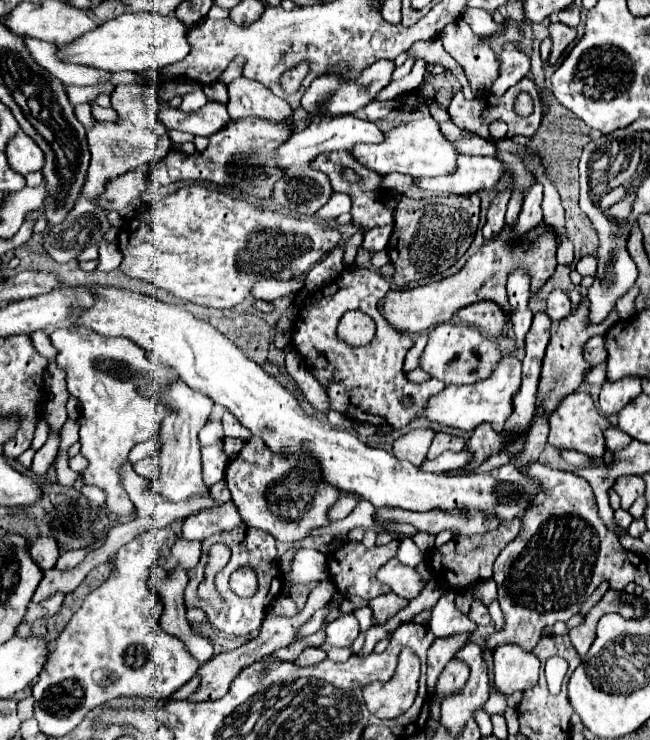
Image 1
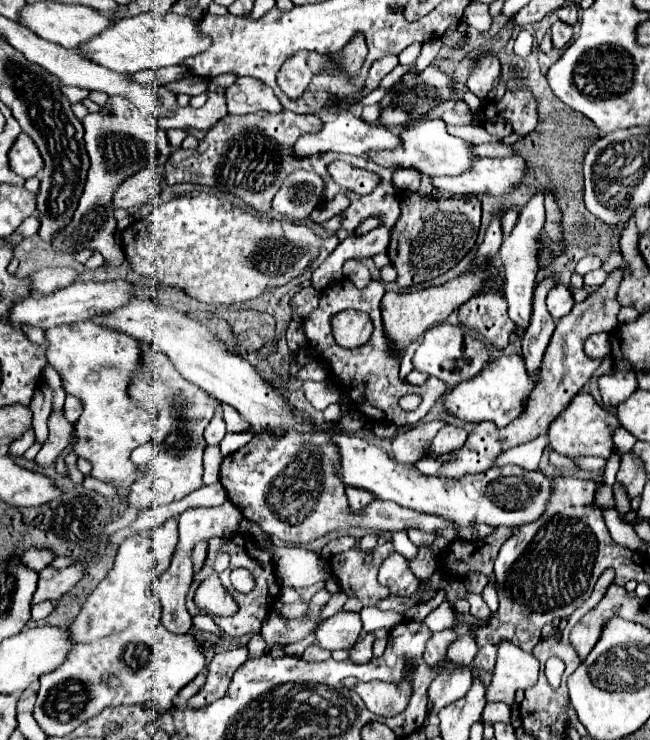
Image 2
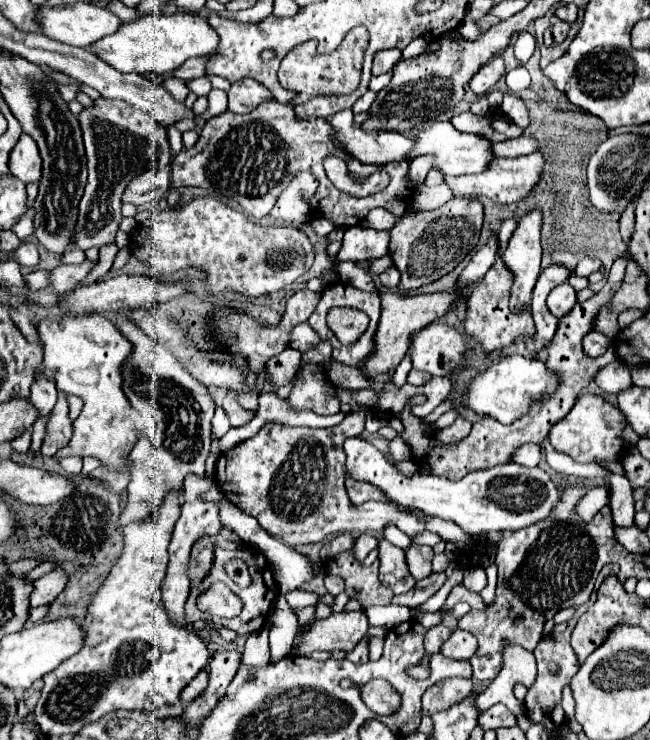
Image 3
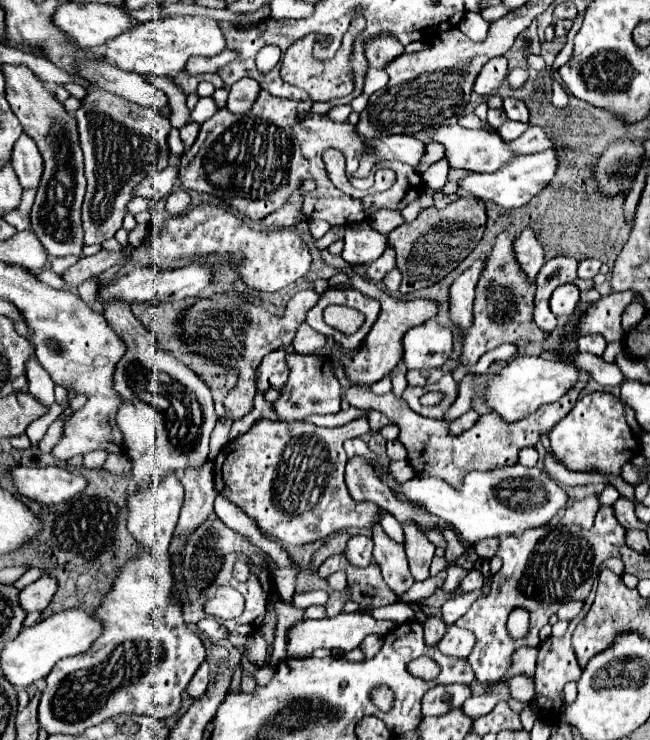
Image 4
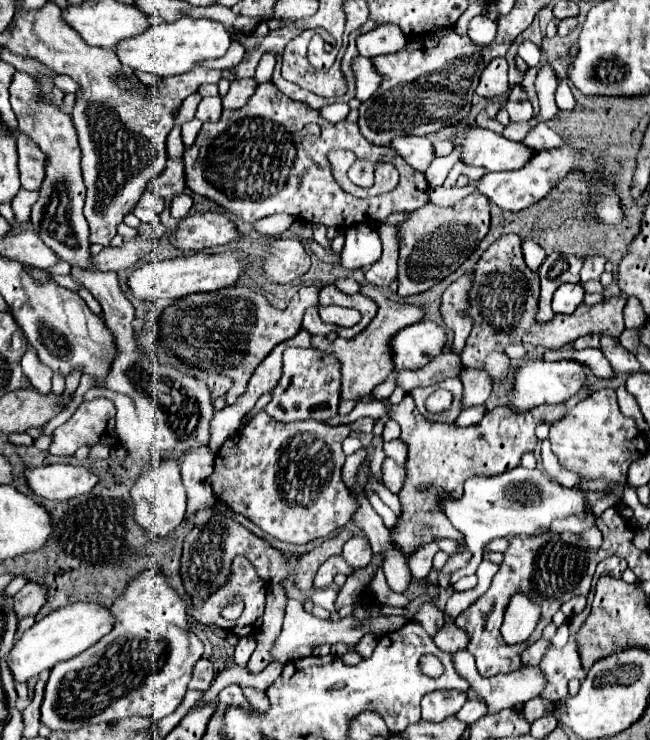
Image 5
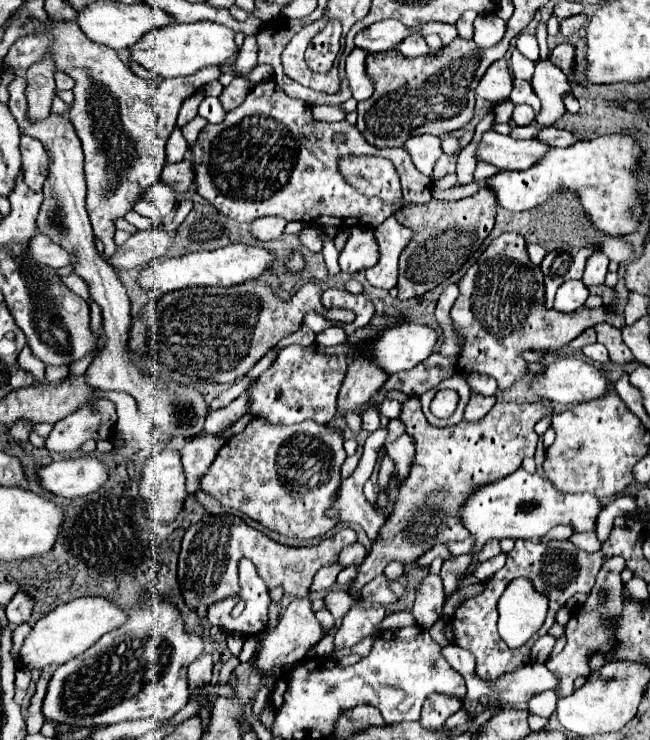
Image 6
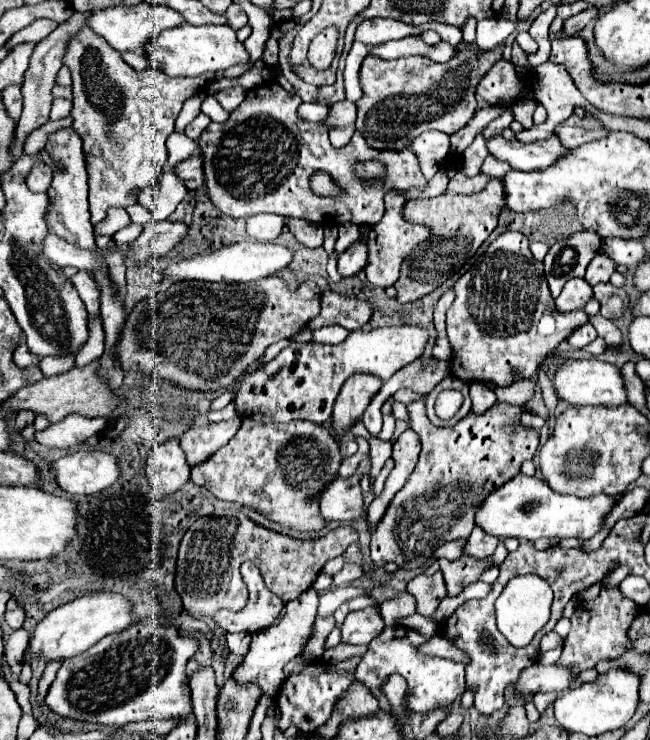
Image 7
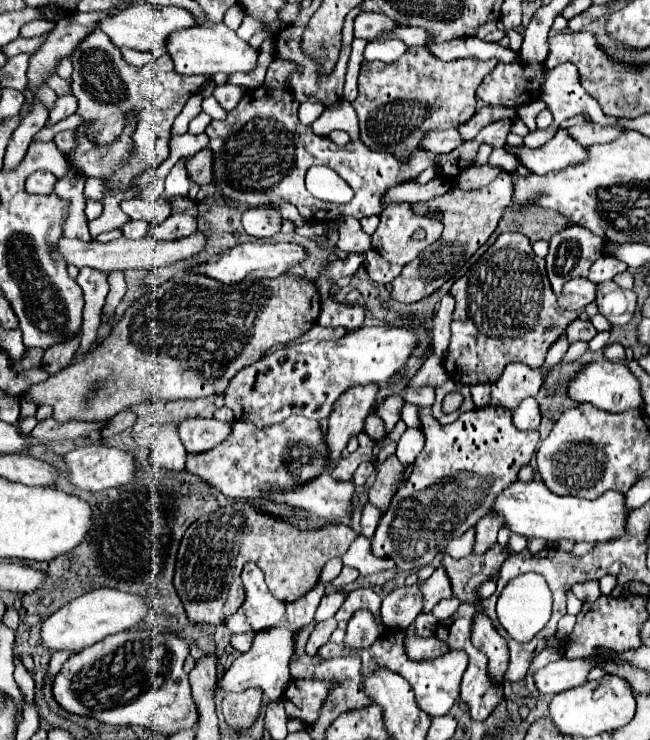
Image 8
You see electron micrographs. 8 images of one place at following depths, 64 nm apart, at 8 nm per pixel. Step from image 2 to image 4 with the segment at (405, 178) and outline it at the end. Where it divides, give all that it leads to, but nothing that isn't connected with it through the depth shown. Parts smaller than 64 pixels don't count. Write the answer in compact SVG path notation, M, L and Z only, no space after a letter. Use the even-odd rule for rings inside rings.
M430 142L430 144L428 144L428 152L426 152L426 156L424 156L424 170L426 170L432 162L444 158L444 154L446 154L446 148L444 148L442 144Z

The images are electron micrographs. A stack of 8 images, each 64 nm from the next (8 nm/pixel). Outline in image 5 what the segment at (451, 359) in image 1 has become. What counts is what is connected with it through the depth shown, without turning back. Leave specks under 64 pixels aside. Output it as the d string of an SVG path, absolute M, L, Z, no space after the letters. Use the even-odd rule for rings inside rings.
M416 322L390 338L390 352L396 370L418 370L428 364L444 346L444 328L434 322Z

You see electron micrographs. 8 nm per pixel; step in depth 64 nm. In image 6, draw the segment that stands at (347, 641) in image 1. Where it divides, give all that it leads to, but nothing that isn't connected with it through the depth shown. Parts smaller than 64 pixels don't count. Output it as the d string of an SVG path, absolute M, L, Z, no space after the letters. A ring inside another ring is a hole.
M308 596L304 598L294 598L288 608L284 610L284 616L280 618L280 622L272 628L272 630L266 630L264 634L258 636L258 644L260 644L260 650L256 654L256 660L254 660L254 668L258 668L258 672L262 674L262 680L264 680L264 686L272 692L272 688L276 686L278 682L278 676L274 674L276 668L280 666L286 666L286 664L294 664L294 662L300 662L304 656L306 656L306 650L314 644L318 644L322 638L322 628L314 616L314 610L312 610L312 600ZM396 612L382 620L380 630L392 630L392 628L404 628L404 626L418 626L416 618L410 612Z

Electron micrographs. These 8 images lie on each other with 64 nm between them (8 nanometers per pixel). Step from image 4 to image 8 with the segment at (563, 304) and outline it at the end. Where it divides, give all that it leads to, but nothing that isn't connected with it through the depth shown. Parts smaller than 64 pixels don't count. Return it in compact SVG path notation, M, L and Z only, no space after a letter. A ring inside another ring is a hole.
M572 278L564 284L564 290L558 298L560 308L564 310L582 310L596 298L596 284L588 278Z

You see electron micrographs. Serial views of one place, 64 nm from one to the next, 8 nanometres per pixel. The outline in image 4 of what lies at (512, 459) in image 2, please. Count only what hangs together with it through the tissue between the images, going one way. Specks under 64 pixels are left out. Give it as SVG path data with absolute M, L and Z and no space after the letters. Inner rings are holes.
M524 448L522 452L520 452L520 460L518 460L522 466L526 466L526 468L532 468L532 466L536 466L536 462L538 462L538 452L536 452L536 448Z

